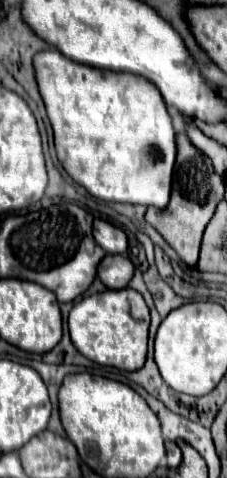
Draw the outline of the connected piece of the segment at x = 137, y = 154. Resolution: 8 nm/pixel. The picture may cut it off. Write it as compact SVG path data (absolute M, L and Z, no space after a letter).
M55 48L35 54L33 66L53 126L57 158L67 174L91 196L105 202L145 204L155 208L167 206L175 164L175 130L157 86L135 74L99 70L73 62Z

